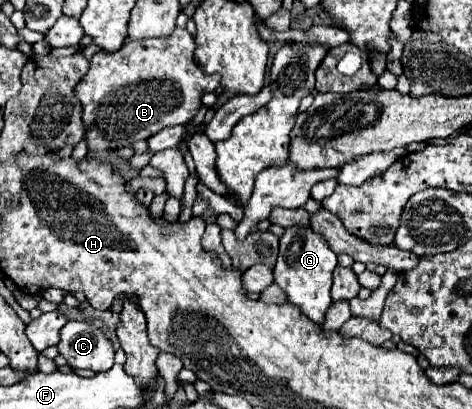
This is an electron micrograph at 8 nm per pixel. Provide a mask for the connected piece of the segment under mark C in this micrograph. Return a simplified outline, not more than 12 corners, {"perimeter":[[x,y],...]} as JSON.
{"perimeter":[[88,322],[60,330],[60,356],[76,370],[114,364],[110,340]]}

